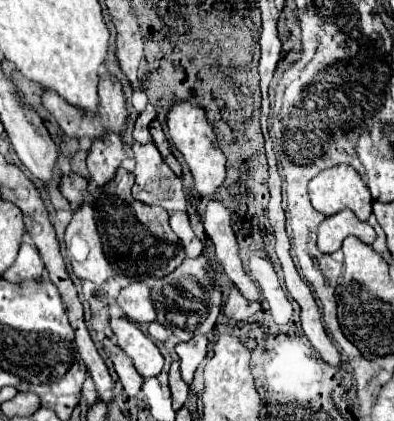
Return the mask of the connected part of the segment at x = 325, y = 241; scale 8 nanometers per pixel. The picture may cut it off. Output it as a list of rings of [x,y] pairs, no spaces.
[[[339,211],[337,215],[327,217],[319,225],[317,247],[323,253],[335,253],[337,249],[341,249],[343,239],[349,235],[359,237],[367,245],[371,245],[375,241],[375,231],[369,223],[359,221],[353,211]]]

